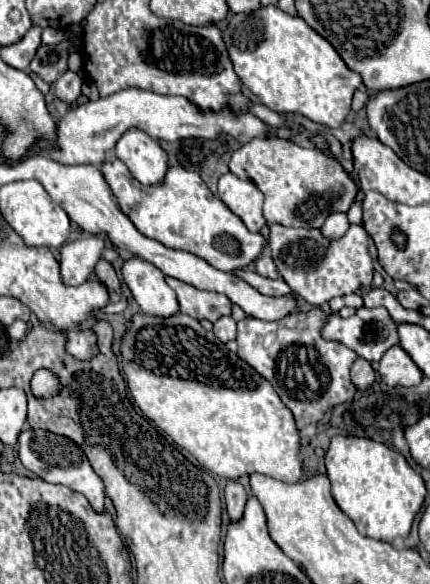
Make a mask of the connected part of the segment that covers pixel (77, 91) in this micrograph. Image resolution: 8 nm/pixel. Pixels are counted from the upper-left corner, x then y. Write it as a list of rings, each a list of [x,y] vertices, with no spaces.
[[[67,71],[67,73],[63,73],[63,75],[57,79],[57,83],[55,83],[55,95],[57,95],[63,103],[71,105],[71,103],[77,101],[77,97],[81,95],[81,85],[83,85],[83,79],[81,79],[77,73]]]

